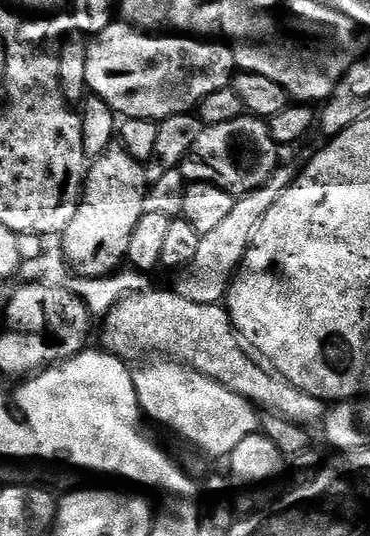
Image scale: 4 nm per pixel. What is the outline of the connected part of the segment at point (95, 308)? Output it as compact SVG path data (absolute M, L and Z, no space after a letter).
M18 235L18 252L22 262L19 272L20 278L27 283L50 283L56 287L65 287L75 293L89 307L90 316L104 317L112 307L127 295L134 295L140 291L150 290L150 276L132 269L121 269L111 275L103 277L83 277L70 271L65 256L60 250L43 251L46 240L39 235Z

